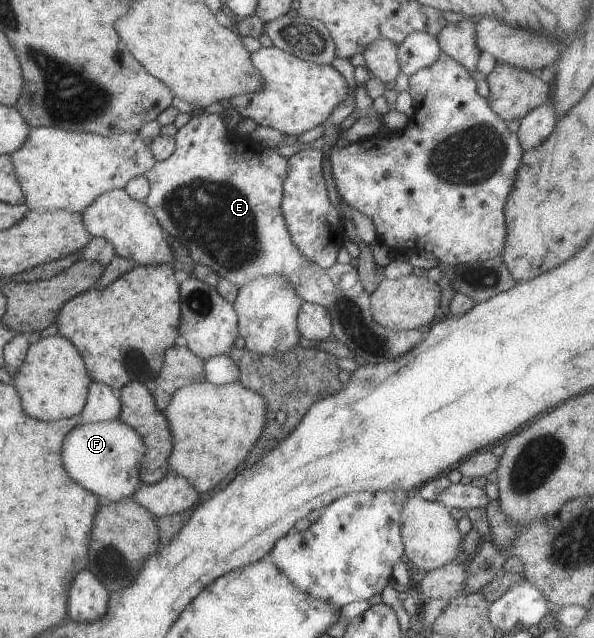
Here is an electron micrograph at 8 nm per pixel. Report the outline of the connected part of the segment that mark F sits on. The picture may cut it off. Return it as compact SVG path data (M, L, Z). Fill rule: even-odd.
M118 418L91 424L78 423L64 436L61 445L61 462L68 477L108 502L132 497L141 483L138 469L144 455L142 437Z

